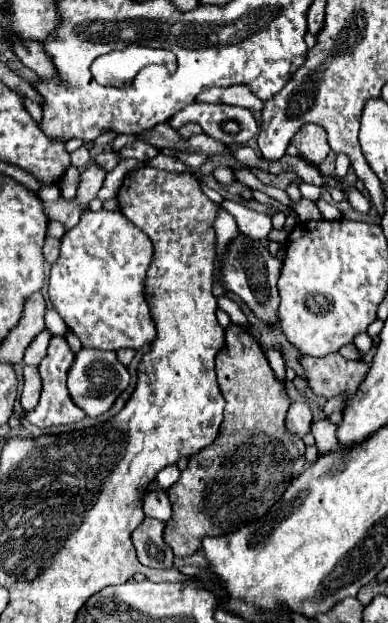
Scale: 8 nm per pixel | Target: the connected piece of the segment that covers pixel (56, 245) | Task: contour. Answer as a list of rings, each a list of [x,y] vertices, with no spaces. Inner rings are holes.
[[[48,237],[46,243],[44,243],[44,259],[46,259],[48,263],[54,263],[58,255],[60,255],[60,239]]]

